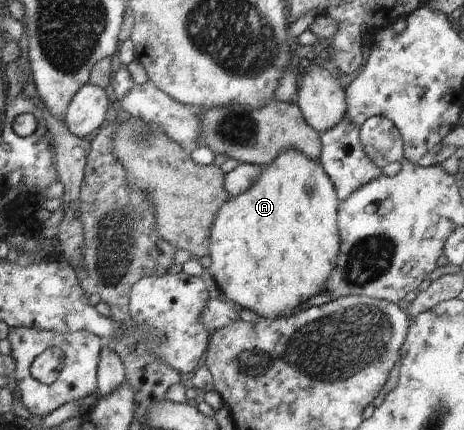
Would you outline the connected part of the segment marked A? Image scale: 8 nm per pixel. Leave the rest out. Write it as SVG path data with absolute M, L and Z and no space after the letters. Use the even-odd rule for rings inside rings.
M286 149L278 155L278 159L274 159L274 163L270 163L268 167L263 168L262 173L258 175L258 179L254 181L254 185L238 195L238 197L231 197L218 209L214 223L210 230L209 250L210 255L206 260L209 266L212 279L216 283L218 289L224 293L227 301L242 307L242 309L249 309L256 313L260 318L266 319L280 319L294 315L300 312L300 306L306 303L312 297L316 297L319 293L326 290L326 281L334 269L336 257L340 253L340 229L338 229L338 196L332 183L332 180L326 173L320 160L314 161L306 155L302 155L302 151L294 151L294 149Z

